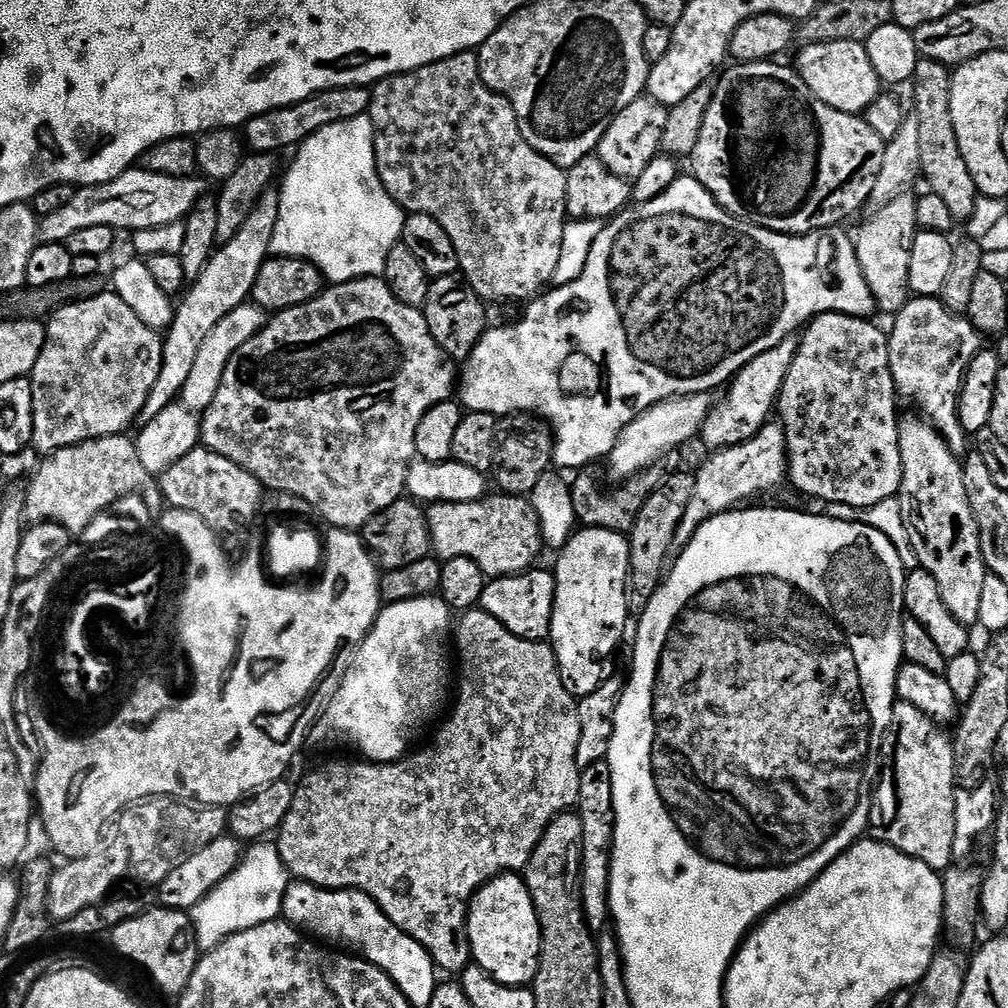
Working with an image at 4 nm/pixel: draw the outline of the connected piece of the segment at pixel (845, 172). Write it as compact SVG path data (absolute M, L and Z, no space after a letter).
M765 62L762 64L741 64L737 63L724 77L719 77L720 85L715 85L712 101L704 115L702 130L698 134L698 142L694 146L690 157L691 175L722 207L728 211L729 217L733 220L744 220L748 224L757 224L760 228L769 228L771 232L785 232L787 236L804 236L807 232L817 232L823 228L834 228L843 225L843 220L848 220L860 207L867 205L871 198L871 191L874 190L875 180L879 171L882 170L882 160L886 141L878 138L874 130L859 115L834 110L826 106L802 82L799 72L791 67L783 68L780 62Z

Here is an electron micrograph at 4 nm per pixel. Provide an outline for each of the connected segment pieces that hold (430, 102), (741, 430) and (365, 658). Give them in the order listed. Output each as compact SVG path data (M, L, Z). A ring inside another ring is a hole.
M475 51L459 52L450 58L436 60L413 72L403 72L397 76L387 76L371 89L372 104L366 115L374 126L374 150L376 151L376 169L385 190L398 202L405 213L421 212L434 218L450 234L450 242L454 242L454 250L458 254L459 271L463 279L471 286L480 299L485 302L491 300L524 300L531 301L541 295L552 284L554 270L558 270L558 258L562 258L562 238L564 225L569 219L566 206L566 178L567 171L559 168L550 158L546 158L538 150L534 150L522 138L519 126L512 114L510 102L504 96L491 92L480 77L480 58Z
M795 335L787 336L778 346L758 354L741 372L736 373L731 381L724 401L717 403L704 419L700 427L699 439L704 440L708 450L733 448L735 444L746 442L762 431L769 423L771 414L777 407L782 390L782 382L786 382L786 374L790 374L790 362L794 362L796 351L800 345ZM732 388L732 389L731 389Z
M439 595L384 604L380 619L345 672L340 689L313 724L311 739L332 740L337 736L349 740L365 761L374 764L404 759L413 747L412 739L443 710L447 700L449 703L454 688L454 660L450 655L453 636L454 613Z

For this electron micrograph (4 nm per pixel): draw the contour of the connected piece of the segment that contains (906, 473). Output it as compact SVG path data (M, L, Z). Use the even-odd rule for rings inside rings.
M919 423L900 424L902 482L898 499L902 518L912 549L916 551L915 563L938 582L946 610L954 614L959 624L972 626L978 621L978 605L986 587L980 527L966 494L964 469L957 453L930 424Z

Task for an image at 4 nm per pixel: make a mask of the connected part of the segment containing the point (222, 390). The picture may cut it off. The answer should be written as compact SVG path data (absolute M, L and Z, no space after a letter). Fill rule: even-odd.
M364 276L361 280L348 280L345 284L332 284L331 286L325 287L324 291L319 296L314 297L310 302L275 313L265 323L264 329L261 332L254 334L254 338L250 338L250 342L246 342L240 347L238 354L234 354L234 358L230 358L230 362L226 366L226 374L222 374L222 382L218 386L218 394L214 394L214 402L210 402L210 406L202 413L200 437L203 447L208 448L212 452L222 454L222 458L230 458L230 462L242 466L247 472L252 472L254 478L258 478L265 489L273 492L294 494L298 498L306 498L306 502L310 502L313 513L317 517L321 516L326 522L325 525L333 528L360 530L363 529L366 522L370 522L370 518L374 518L379 512L386 510L386 506L394 506L394 502L398 502L405 495L408 486L408 468L417 459L416 435L418 434L418 422L422 422L422 418L426 418L426 410L438 406L444 400L453 399L454 389L457 387L457 384L457 365L441 350L438 342L434 342L434 334L430 334L430 326L426 322L423 311L420 308L411 308L410 305L404 305L402 301L399 301L391 292L391 288L385 279L378 276Z

